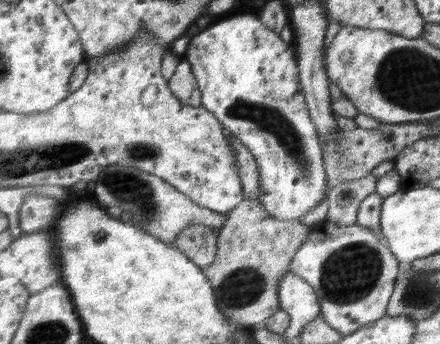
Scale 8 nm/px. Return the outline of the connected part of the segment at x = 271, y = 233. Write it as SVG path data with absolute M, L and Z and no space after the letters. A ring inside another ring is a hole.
M244 199L238 207L235 207L232 211L226 213L226 220L224 220L224 224L222 224L222 229L220 229L218 235L215 260L208 266L208 268L203 269L203 273L210 279L210 283L212 287L214 287L215 299L220 307L220 310L224 310L220 311L220 314L223 314L224 318L227 318L228 321L235 323L236 325L257 326L266 322L270 317L279 312L281 310L279 284L281 283L281 279L289 273L292 259L294 259L296 253L299 252L300 247L304 244L304 241L307 241L308 237L311 236L311 232L312 226L304 225L300 222L300 220L292 219L290 221L280 221L280 219L272 217L272 215L264 209L259 200Z

